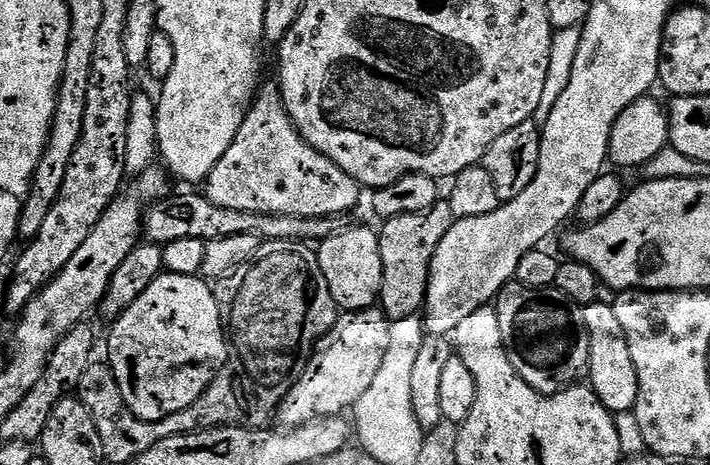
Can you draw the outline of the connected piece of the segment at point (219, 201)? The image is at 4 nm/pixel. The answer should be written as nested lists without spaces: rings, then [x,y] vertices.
[[[272,82],[272,84],[267,84],[263,85],[263,94],[257,95],[252,107],[248,109],[246,118],[242,122],[234,142],[230,142],[230,150],[226,150],[226,154],[222,154],[222,158],[218,158],[218,166],[214,166],[214,170],[210,170],[207,181],[202,188],[203,195],[207,196],[210,202],[214,202],[214,206],[226,206],[226,210],[246,210],[250,214],[258,214],[259,216],[297,216],[298,218],[343,217],[343,212],[350,211],[359,202],[360,192],[362,193],[361,185],[357,184],[354,178],[350,178],[350,174],[346,174],[346,170],[342,170],[334,162],[330,162],[330,158],[326,158],[326,154],[314,150],[314,146],[310,146],[302,139],[300,131],[296,129],[294,122],[288,117],[286,106],[279,97],[279,83]]]

